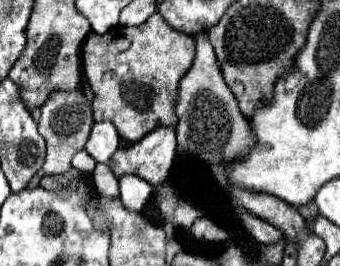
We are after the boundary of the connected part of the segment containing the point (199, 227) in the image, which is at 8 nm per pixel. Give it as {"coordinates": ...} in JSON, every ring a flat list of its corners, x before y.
{"coordinates":[[201,217,193,223,191,227,191,235,197,241,205,241,205,243,221,243,229,239,229,233,223,231,223,227,219,227,217,223,213,223,209,217]]}

